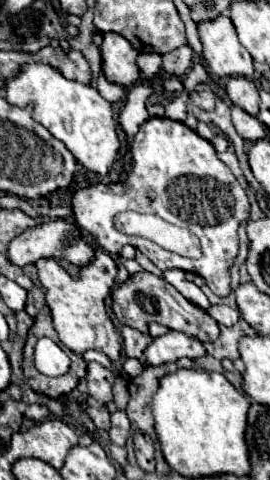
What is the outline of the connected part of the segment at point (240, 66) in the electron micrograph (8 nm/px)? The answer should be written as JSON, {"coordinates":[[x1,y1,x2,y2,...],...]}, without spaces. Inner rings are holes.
{"coordinates":[[229,16,197,24,203,42,203,58,217,76,253,76,253,58,241,46]]}

